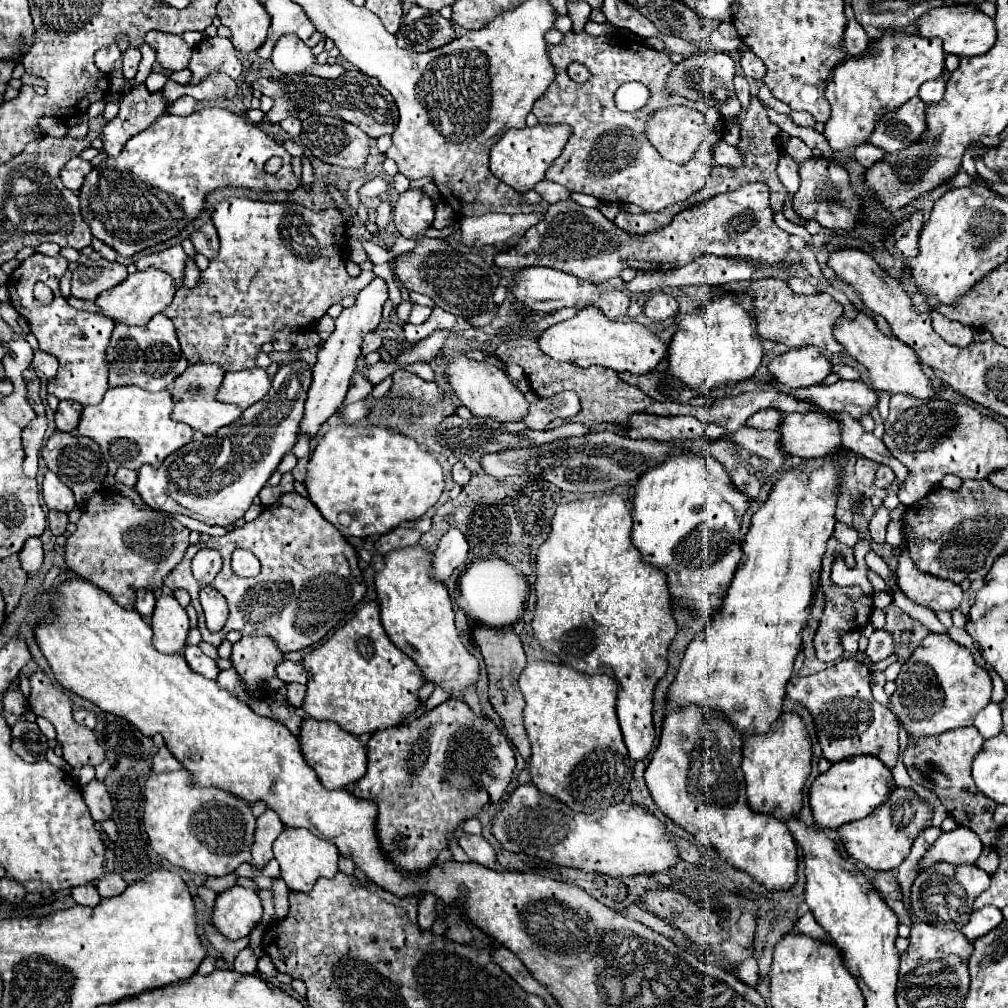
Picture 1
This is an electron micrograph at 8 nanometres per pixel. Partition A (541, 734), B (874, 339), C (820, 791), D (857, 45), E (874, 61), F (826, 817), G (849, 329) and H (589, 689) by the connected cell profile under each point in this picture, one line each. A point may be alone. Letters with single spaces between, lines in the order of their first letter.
A H
B G
C F
D
E

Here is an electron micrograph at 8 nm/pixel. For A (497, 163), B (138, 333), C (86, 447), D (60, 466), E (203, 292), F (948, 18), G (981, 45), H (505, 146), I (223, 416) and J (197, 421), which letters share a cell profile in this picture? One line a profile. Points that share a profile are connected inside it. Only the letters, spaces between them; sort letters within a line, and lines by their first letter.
A H
B
C D
E
F G
I J

